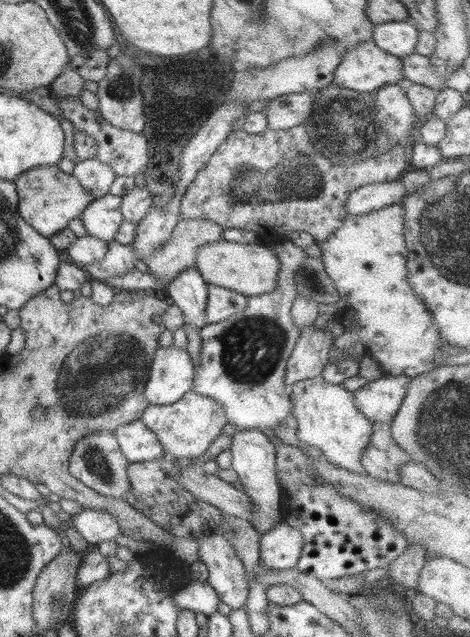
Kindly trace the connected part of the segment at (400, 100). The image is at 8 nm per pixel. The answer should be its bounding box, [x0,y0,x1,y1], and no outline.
[375,83,416,145]

